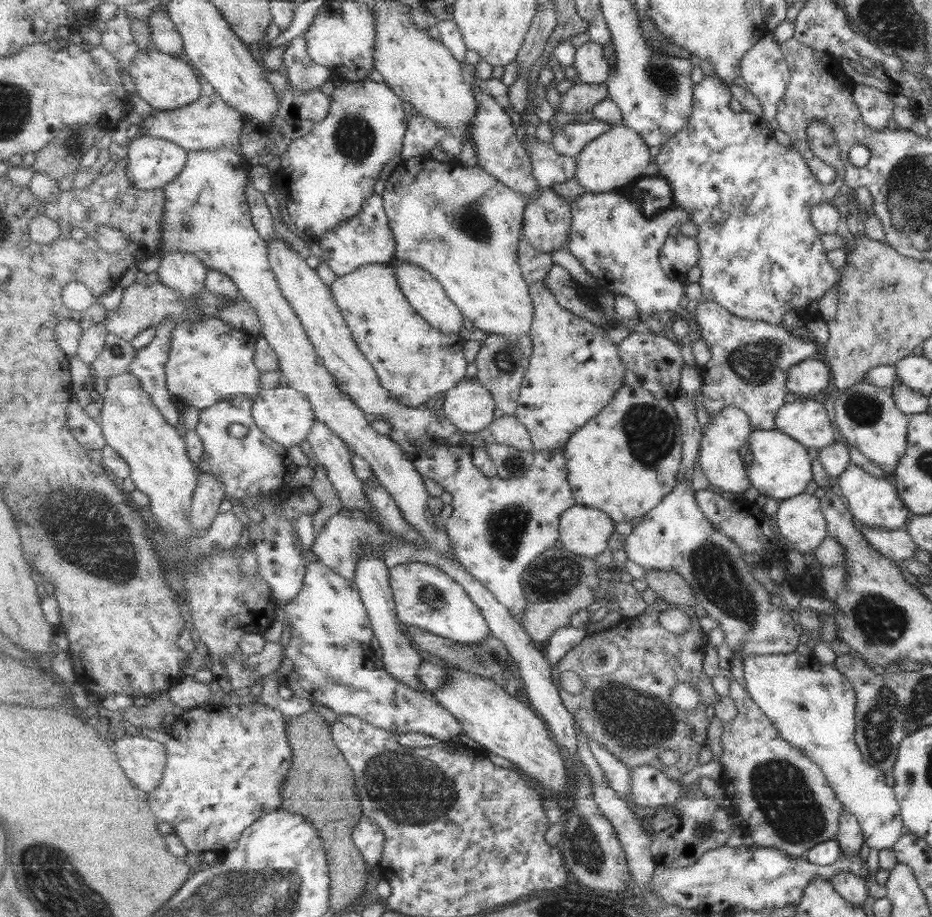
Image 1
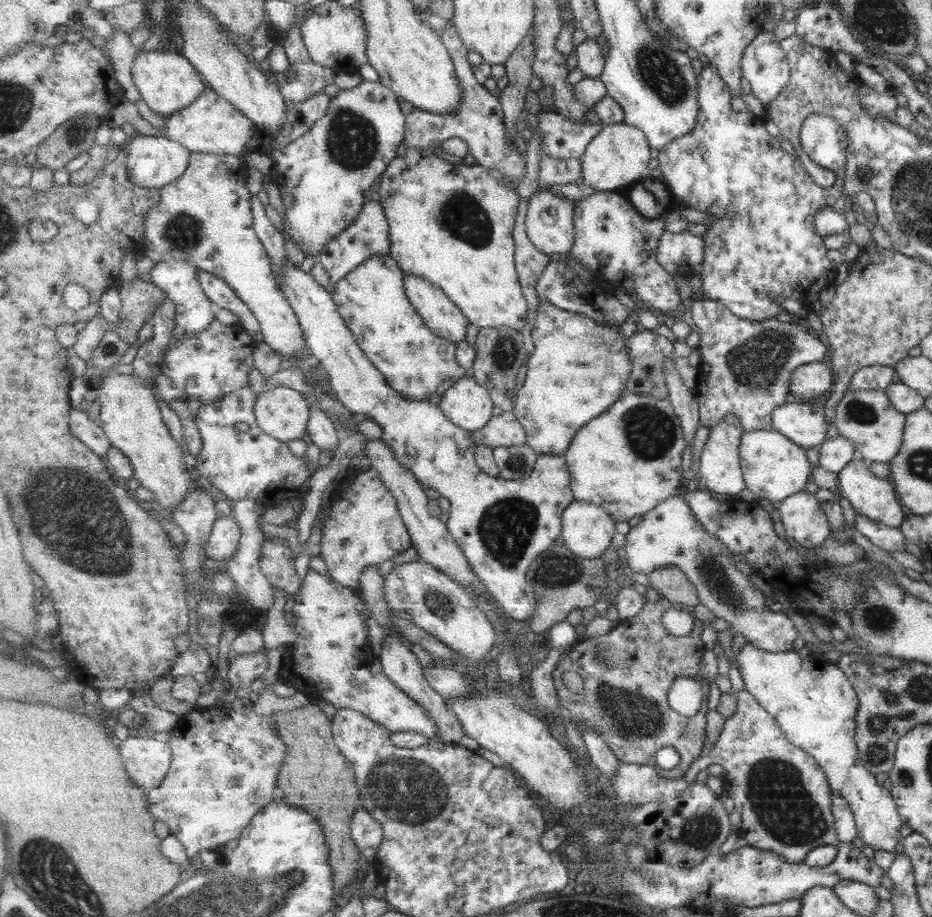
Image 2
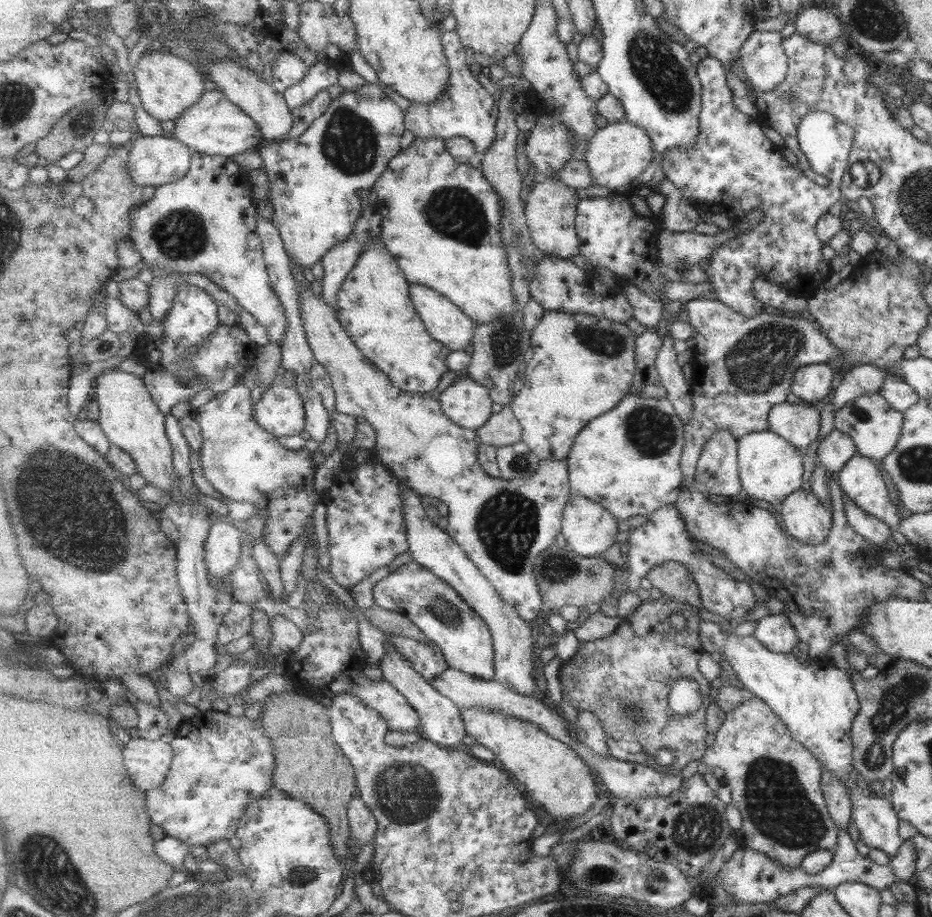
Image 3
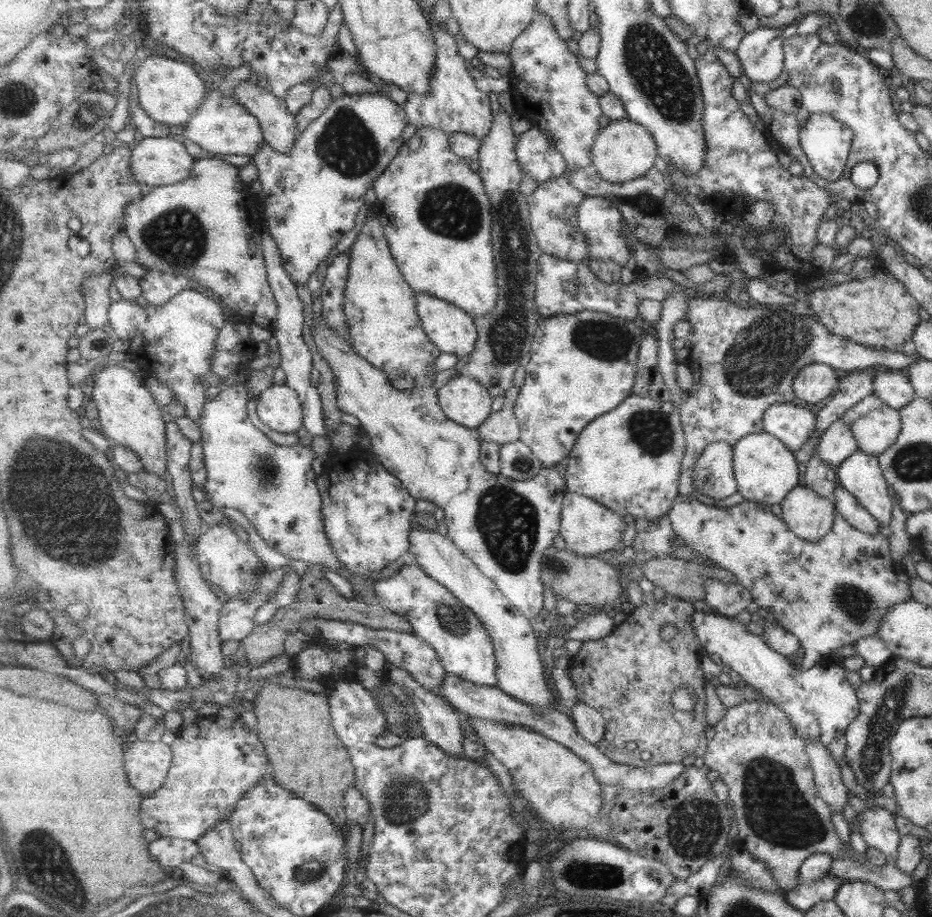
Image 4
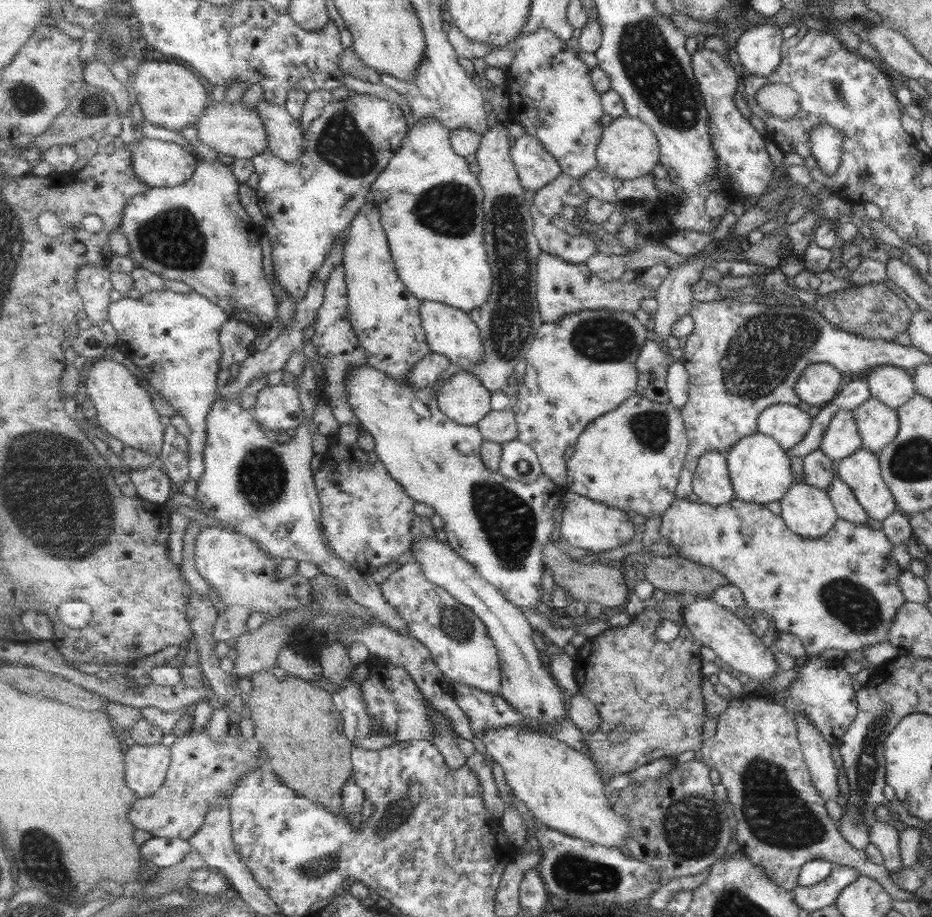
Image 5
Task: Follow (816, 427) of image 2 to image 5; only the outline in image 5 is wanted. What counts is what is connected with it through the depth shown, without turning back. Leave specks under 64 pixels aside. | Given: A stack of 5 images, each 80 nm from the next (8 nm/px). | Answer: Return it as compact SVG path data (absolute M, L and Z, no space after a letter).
M789 404L766 408L758 420L759 433L772 436L781 448L795 447L809 430L809 416Z

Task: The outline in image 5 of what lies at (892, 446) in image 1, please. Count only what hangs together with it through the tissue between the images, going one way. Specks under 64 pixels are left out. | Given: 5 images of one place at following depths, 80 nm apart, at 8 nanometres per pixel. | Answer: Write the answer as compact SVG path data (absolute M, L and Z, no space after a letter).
M869 398L851 410L861 448L877 454L898 431L896 409Z

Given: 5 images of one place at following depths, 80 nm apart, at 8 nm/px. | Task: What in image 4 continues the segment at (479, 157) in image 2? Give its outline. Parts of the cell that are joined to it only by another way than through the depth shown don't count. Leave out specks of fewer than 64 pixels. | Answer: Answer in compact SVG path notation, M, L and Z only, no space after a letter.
M431 9L431 14L427 17L436 35L438 46L439 56L434 68L436 75L433 75L430 93L407 94L406 102L403 105L408 123L415 126L416 130L437 128L448 135L463 132L483 142L483 139L488 138L489 132L492 131L496 119L491 115L489 93L475 86L475 78L467 71L468 61L460 55L460 45L457 44L456 36L445 30L442 24L432 17L432 11Z

